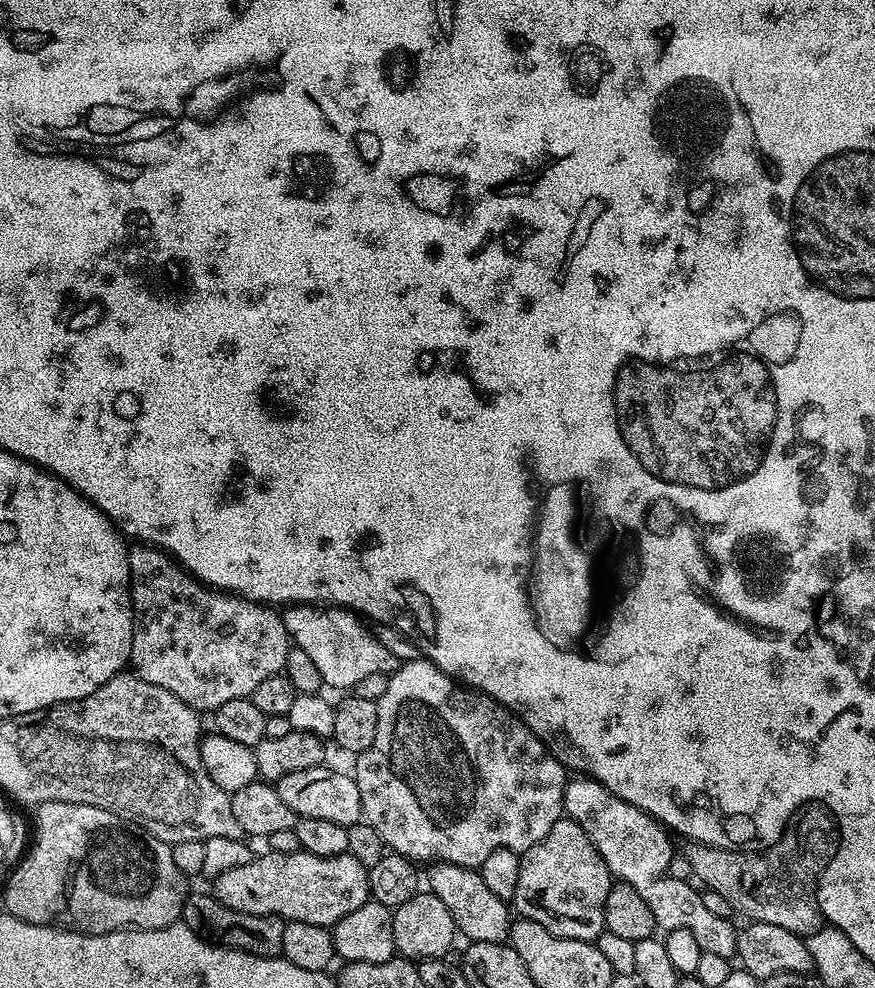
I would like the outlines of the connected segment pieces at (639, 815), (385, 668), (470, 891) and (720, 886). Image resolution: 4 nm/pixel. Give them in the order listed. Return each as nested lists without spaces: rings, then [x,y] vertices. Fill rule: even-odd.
[[[591,778],[569,779],[564,788],[564,811],[567,819],[578,822],[578,826],[586,830],[586,836],[594,842],[598,854],[602,854],[613,877],[634,886],[634,890],[642,894],[642,902],[650,906],[657,929],[667,933],[685,928],[694,934],[701,952],[718,954],[729,961],[736,956],[737,925],[732,925],[729,918],[718,918],[718,914],[706,910],[700,901],[700,892],[692,889],[689,881],[679,880],[668,873],[674,849],[663,824]]]
[[[293,604],[283,609],[284,625],[288,631],[289,641],[295,647],[306,650],[306,655],[311,658],[318,666],[322,674],[325,685],[332,688],[348,688],[344,690],[355,689],[362,678],[370,674],[393,673],[398,667],[398,662],[390,650],[380,641],[379,635],[375,631],[371,632],[367,628],[369,625],[357,613],[339,606],[317,606],[315,604]]]
[[[433,863],[426,872],[426,884],[433,894],[442,898],[446,910],[456,919],[456,930],[465,941],[505,943],[509,939],[510,919],[508,920],[509,905],[494,890],[482,882],[479,871],[474,868],[463,868],[457,864]]]
[[[688,842],[683,845],[682,855],[688,859],[692,867],[692,875],[704,883],[709,892],[722,894],[726,902],[737,913],[748,916],[749,921],[770,926],[782,926],[782,930],[790,930],[796,936],[809,937],[825,927],[824,915],[816,901],[814,892],[807,886],[788,892],[789,881],[775,880],[768,874],[766,862],[756,857],[755,852],[741,852],[735,848],[715,848],[709,844]]]

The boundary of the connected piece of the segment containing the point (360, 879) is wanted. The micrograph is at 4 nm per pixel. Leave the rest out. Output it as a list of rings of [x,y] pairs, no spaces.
[[[303,850],[294,854],[265,851],[263,855],[253,855],[246,866],[226,870],[211,885],[211,895],[218,903],[242,914],[279,916],[285,922],[310,922],[328,928],[370,898],[368,868],[349,851],[337,856],[319,856]]]

